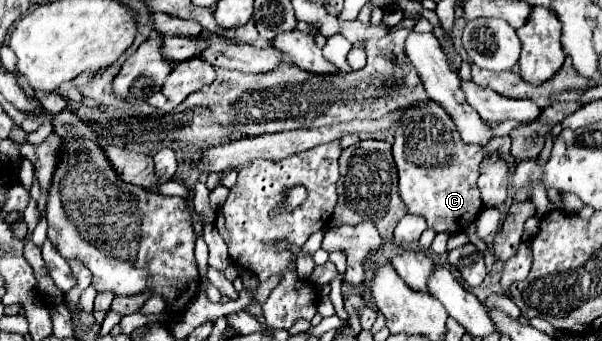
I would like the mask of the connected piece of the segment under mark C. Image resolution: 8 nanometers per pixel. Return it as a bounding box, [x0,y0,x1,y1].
[392,100,512,232]

